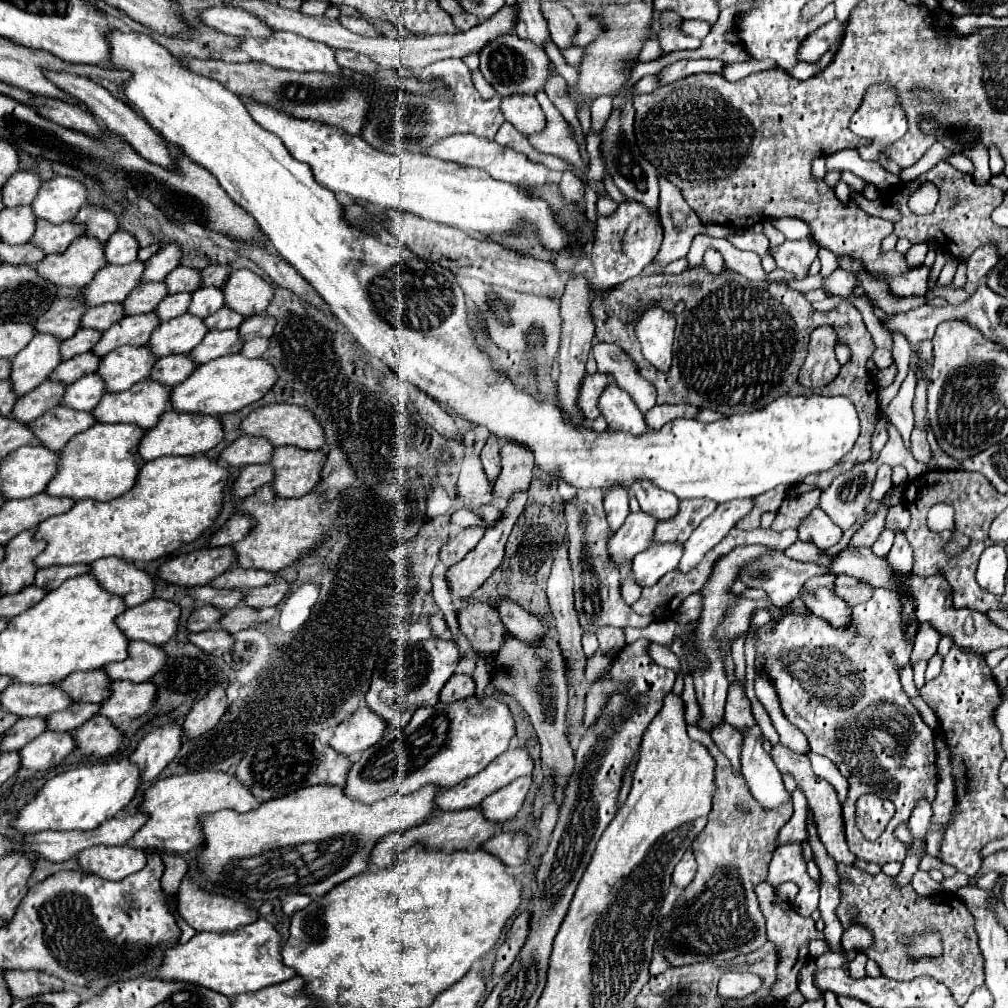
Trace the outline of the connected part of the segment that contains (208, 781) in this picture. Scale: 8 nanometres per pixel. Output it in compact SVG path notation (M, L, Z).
M199 771L187 773L177 777L165 777L155 781L145 791L143 811L149 815L147 823L135 833L133 845L137 849L157 849L157 851L171 851L171 853L187 853L203 845L201 833L201 819L209 813L217 813L221 809L235 809L235 811L251 811L257 809L263 799L257 799L245 783L241 783L235 775L221 773L221 771Z

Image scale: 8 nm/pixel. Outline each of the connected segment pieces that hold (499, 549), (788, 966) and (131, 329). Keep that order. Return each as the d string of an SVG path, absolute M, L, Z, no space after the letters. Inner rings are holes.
M517 491L517 495L513 495L513 499L509 499L509 505L507 509L501 513L501 517L487 527L483 539L477 543L477 547L473 551L469 551L469 555L465 555L465 559L457 565L453 565L449 571L447 571L447 579L451 583L451 589L453 589L453 597L455 599L467 599L497 567L499 563L503 561L503 549L505 549L505 541L517 521L517 517L521 515L523 507L525 507L525 501L527 501L527 493L525 491Z
M759 883L755 887L757 899L759 899L759 907L767 919L767 937L769 941L773 941L779 949L779 969L777 969L777 983L771 989L771 997L765 1005L773 1005L777 999L785 999L789 997L793 991L797 991L797 975L801 971L801 967L809 961L809 941L813 939L825 939L823 932L815 929L815 921L809 917L801 917L793 905L783 903L775 889L769 883Z
M143 313L143 315L131 315L121 321L117 321L109 331L103 331L99 343L91 349L93 355L107 355L109 351L123 347L123 345L135 345L143 347L147 345L151 331L159 325L159 319L155 313Z

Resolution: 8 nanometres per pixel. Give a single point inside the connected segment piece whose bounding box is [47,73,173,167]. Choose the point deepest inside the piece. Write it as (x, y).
(116, 116)

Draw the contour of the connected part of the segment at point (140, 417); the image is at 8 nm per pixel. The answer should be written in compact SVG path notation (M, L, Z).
M141 381L135 383L131 389L121 391L121 393L105 393L97 407L91 411L97 423L133 423L141 429L151 429L159 415L169 409L169 387L159 385L157 381Z

